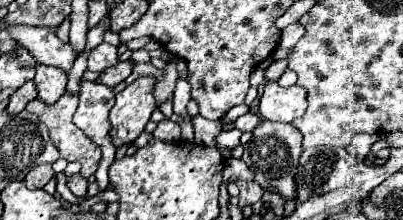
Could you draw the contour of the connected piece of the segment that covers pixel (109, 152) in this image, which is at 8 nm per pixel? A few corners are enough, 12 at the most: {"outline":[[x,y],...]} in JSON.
{"outline":[[80,82],[74,124],[100,146],[98,192],[108,190],[116,156],[108,119],[114,92]]}

